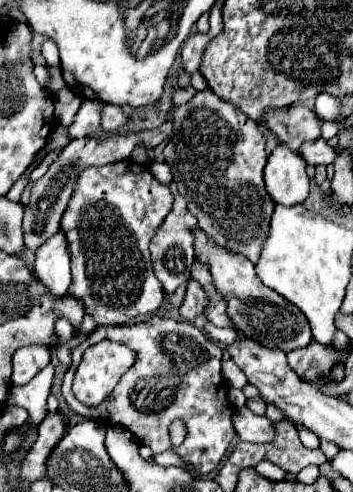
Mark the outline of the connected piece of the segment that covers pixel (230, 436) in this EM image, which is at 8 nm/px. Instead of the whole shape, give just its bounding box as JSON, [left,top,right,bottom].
[62,316,236,474]

